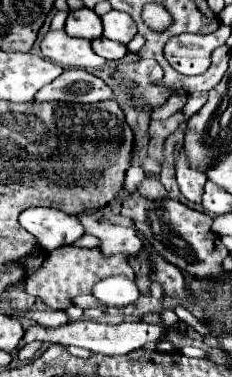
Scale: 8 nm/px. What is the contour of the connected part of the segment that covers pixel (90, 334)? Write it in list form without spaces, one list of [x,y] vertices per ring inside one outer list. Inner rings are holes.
[[[76,320],[76,322],[66,322],[58,328],[44,328],[44,326],[30,326],[24,332],[24,342],[50,342],[50,344],[62,344],[62,346],[78,346],[78,348],[86,348],[98,354],[106,354],[106,356],[116,356],[116,354],[128,354],[132,350],[142,348],[146,342],[156,342],[162,334],[162,326],[156,324],[146,324],[146,322],[122,322],[118,326],[110,326],[110,324],[102,324],[102,322],[94,322],[94,320]]]

